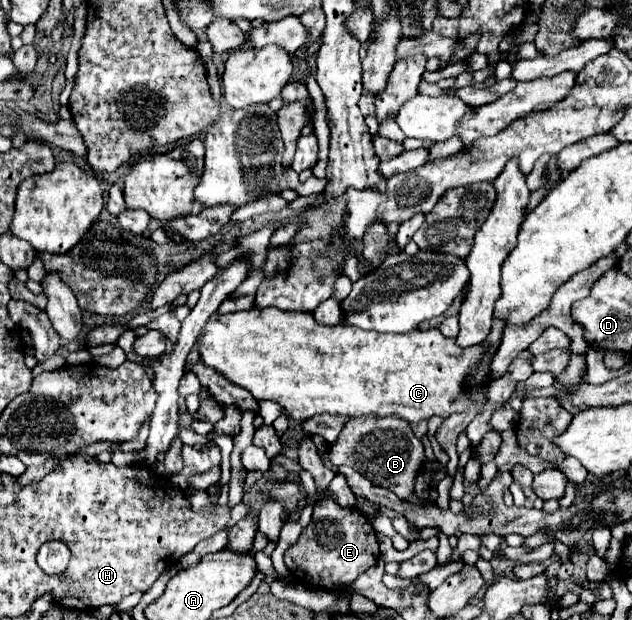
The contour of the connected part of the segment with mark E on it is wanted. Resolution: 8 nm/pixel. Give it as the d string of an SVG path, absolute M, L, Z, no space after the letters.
M323 499L313 507L309 525L301 531L295 545L285 551L285 565L299 583L329 589L335 585L351 585L357 575L373 567L379 559L379 541L371 523L357 507L339 507Z

